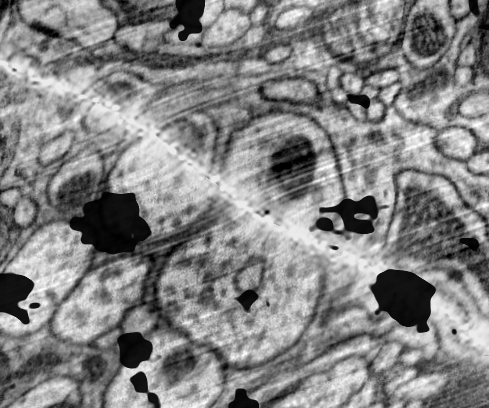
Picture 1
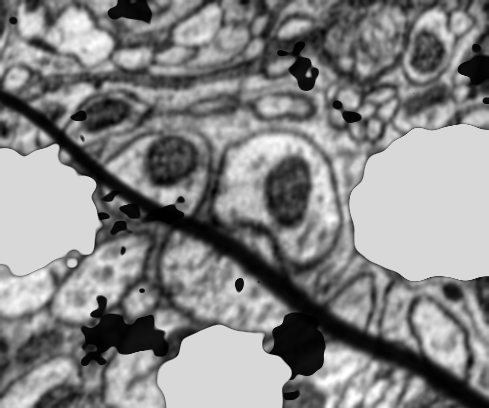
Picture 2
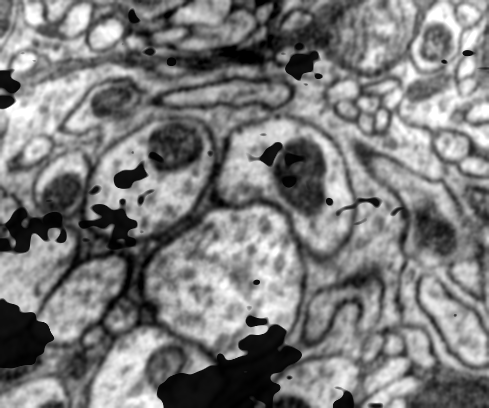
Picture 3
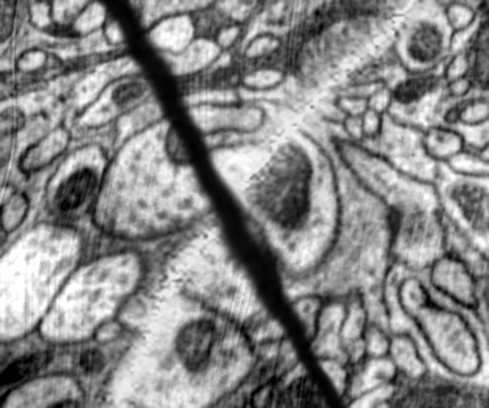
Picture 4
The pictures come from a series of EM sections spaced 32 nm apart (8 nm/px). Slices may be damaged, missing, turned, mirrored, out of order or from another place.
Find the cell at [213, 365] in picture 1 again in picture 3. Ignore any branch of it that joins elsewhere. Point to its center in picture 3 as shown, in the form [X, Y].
[151, 384]

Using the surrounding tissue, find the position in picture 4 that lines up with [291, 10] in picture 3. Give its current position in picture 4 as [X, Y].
[258, 36]

